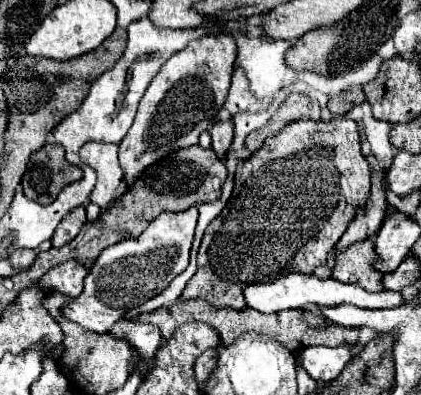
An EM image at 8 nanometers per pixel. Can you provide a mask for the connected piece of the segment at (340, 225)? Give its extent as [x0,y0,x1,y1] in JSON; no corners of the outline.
[180,116,370,310]

